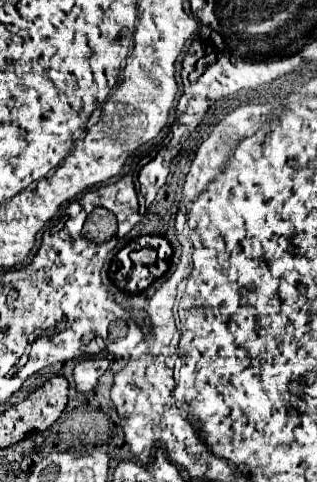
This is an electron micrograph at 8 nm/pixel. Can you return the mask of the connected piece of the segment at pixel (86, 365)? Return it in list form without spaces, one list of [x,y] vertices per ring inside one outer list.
[[[105,357],[101,359],[83,359],[75,365],[75,385],[79,391],[87,393],[93,391],[97,379],[107,371],[109,361]]]

